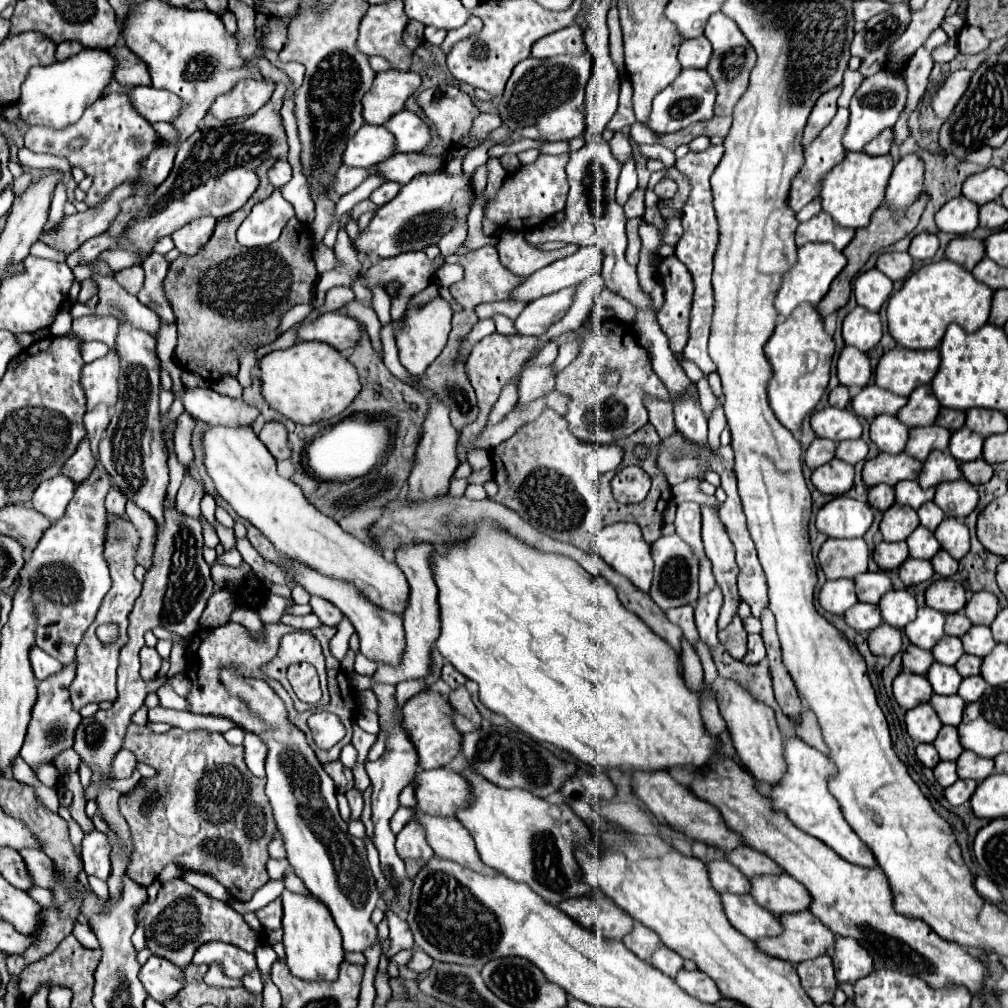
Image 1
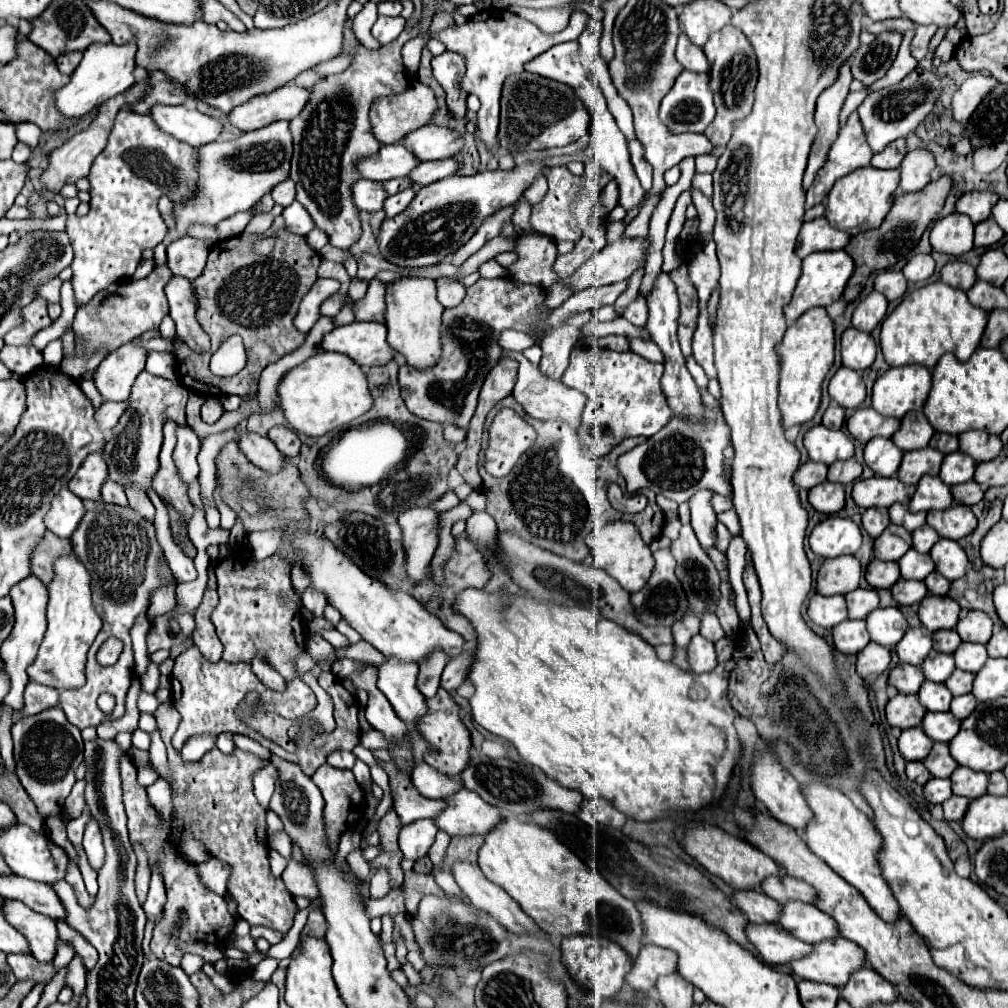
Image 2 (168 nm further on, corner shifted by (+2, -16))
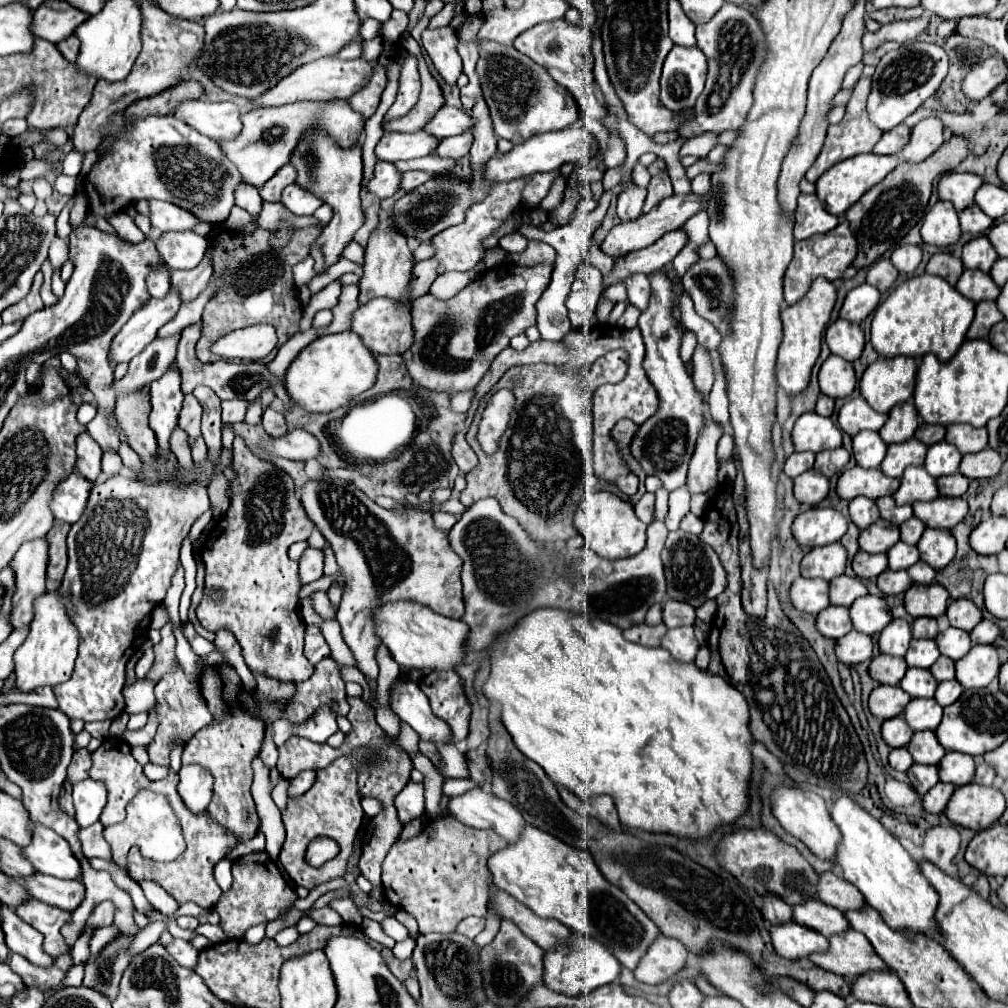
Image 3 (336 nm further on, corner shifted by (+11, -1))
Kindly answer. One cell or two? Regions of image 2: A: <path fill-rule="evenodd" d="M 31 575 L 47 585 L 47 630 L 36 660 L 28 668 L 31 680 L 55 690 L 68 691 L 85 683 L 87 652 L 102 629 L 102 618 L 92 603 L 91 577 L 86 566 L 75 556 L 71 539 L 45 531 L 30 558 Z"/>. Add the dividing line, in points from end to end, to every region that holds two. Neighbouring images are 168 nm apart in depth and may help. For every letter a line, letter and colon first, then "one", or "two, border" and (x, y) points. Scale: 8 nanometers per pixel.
A: two, border (72, 551), (64, 553), (52, 564), (52, 577), (46, 584)

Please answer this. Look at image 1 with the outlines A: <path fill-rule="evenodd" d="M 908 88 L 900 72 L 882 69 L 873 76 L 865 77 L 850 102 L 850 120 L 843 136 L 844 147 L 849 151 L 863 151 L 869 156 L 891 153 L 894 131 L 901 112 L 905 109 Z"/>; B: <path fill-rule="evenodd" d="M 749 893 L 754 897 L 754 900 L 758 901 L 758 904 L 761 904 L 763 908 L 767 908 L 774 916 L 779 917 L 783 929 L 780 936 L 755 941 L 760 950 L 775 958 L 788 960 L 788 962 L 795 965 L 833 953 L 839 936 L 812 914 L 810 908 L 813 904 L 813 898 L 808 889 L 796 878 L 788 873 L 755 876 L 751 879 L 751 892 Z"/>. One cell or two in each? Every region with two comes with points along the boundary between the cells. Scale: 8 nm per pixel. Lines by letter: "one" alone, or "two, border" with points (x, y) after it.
A: two, border (892, 128), (887, 127), (878, 133), (863, 150)
B: two, border (809, 909), (784, 914), (779, 917)

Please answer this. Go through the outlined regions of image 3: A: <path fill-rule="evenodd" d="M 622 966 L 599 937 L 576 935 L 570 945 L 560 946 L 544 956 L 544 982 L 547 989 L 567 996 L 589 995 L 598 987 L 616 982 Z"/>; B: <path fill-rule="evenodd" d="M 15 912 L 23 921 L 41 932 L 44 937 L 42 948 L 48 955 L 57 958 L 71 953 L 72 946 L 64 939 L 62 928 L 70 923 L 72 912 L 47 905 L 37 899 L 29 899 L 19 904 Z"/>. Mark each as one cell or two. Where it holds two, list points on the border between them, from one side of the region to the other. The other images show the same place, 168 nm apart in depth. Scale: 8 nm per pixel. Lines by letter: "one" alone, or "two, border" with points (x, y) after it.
A: one
B: one

